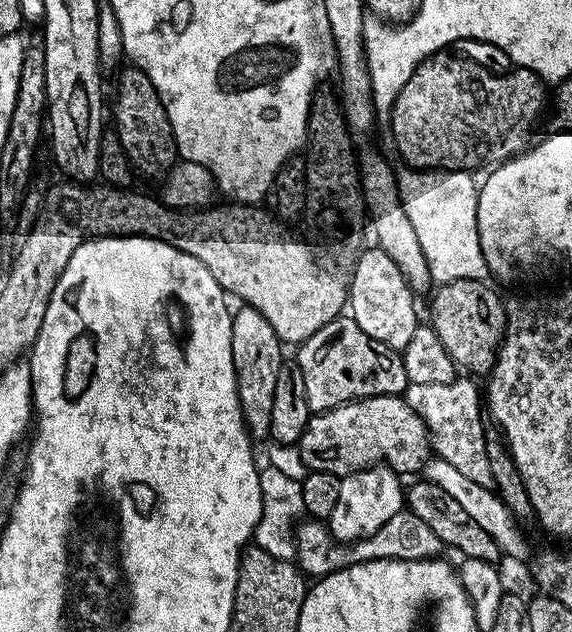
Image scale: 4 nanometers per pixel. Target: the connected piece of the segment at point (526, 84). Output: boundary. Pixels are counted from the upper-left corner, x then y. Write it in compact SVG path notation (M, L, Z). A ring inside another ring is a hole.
M435 54L422 61L392 103L392 140L405 165L412 170L472 170L488 155L496 162L517 155L544 108L545 81L530 68L491 72L472 60L448 55Z

